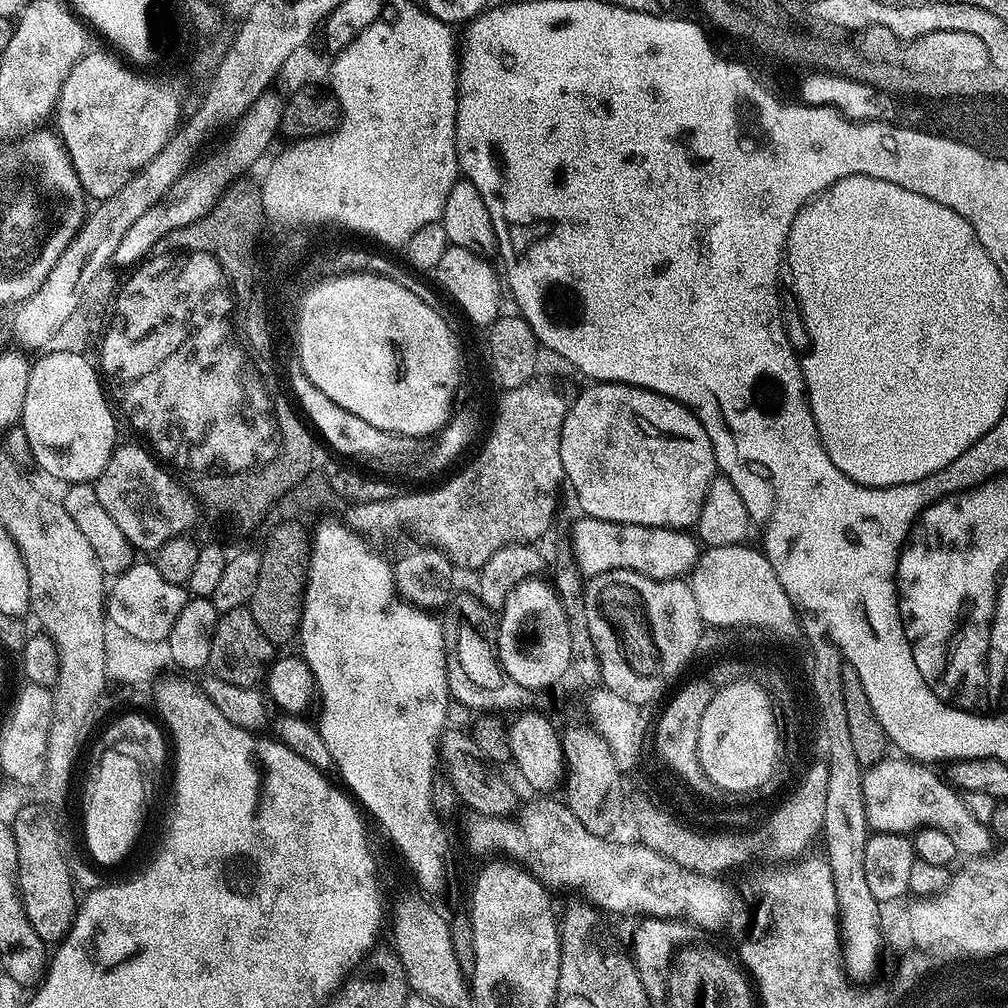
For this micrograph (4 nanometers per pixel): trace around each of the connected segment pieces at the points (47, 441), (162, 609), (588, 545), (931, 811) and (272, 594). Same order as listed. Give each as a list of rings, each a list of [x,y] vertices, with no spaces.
[[[45,351],[39,357],[41,360],[37,364],[35,361],[28,369],[22,426],[30,442],[32,459],[35,467],[40,467],[46,475],[53,476],[56,480],[64,480],[65,485],[94,482],[100,477],[102,470],[106,470],[106,462],[110,462],[112,451],[118,447],[117,417],[114,415],[113,405],[106,395],[105,385],[93,361],[91,364],[86,358],[87,355],[81,353],[52,351]]]
[[[136,562],[111,581],[106,596],[106,616],[115,625],[122,626],[143,641],[167,641],[170,626],[174,626],[174,618],[182,614],[182,606],[189,599],[189,593],[181,585],[162,578],[152,562]]]
[[[584,516],[572,528],[572,557],[584,578],[610,570],[634,570],[655,580],[674,580],[691,573],[698,555],[698,540],[691,531],[674,528],[651,528],[637,524],[606,522]]]
[[[907,758],[892,759],[882,759],[871,765],[864,773],[864,806],[868,815],[868,827],[872,832],[915,834],[922,828],[937,828],[954,841],[957,853],[964,858],[985,855],[986,850],[993,847],[994,837],[989,831],[989,825],[974,822],[974,814],[970,814],[970,810],[966,810],[963,795],[947,779],[939,780],[932,773],[935,771],[923,762]]]
[[[281,527],[272,541],[262,548],[258,582],[252,591],[250,609],[254,621],[263,634],[275,646],[281,646],[297,635],[300,619],[304,613],[304,585],[308,582],[308,558],[310,555],[310,532],[293,527]]]

